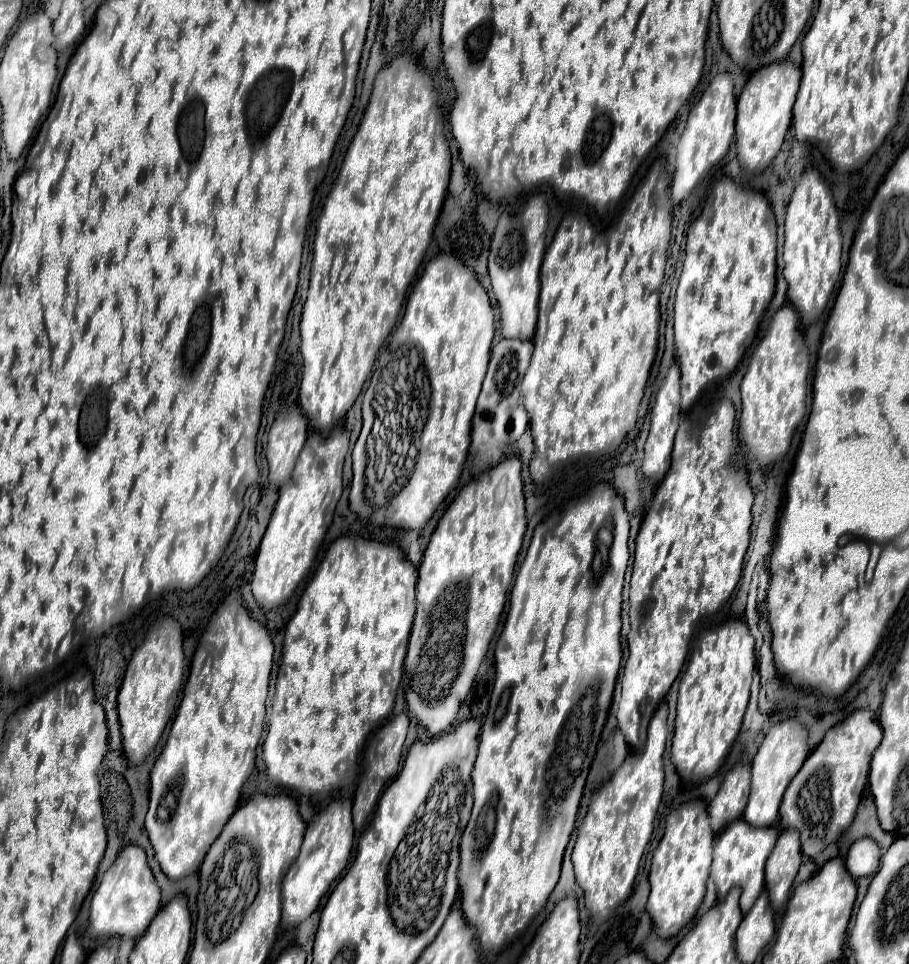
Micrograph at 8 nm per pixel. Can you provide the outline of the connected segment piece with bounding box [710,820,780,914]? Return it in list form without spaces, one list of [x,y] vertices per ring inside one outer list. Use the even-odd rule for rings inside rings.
[[[744,820],[732,822],[732,826],[726,826],[718,834],[718,838],[714,842],[714,862],[710,868],[710,878],[714,880],[716,890],[718,890],[718,900],[724,900],[728,890],[732,886],[738,886],[738,888],[742,888],[742,896],[740,896],[742,912],[746,914],[754,906],[756,898],[764,890],[764,864],[778,840],[778,834],[780,834],[780,830],[776,830],[774,826],[756,828]]]

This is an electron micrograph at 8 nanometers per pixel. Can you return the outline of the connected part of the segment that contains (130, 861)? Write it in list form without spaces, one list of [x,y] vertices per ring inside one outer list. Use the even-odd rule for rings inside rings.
[[[126,846],[118,854],[118,860],[106,870],[100,886],[92,896],[90,922],[86,934],[90,938],[124,936],[138,940],[146,932],[158,910],[160,910],[160,888],[146,862],[146,852],[140,846]]]

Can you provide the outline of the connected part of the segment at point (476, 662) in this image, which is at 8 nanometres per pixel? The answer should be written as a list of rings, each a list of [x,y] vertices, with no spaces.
[[[508,456],[500,466],[488,470],[488,474],[476,476],[466,484],[454,502],[448,506],[444,516],[434,530],[430,544],[424,552],[422,564],[418,568],[418,610],[412,626],[412,636],[406,654],[406,704],[408,712],[430,732],[446,732],[466,700],[468,692],[474,686],[478,668],[488,652],[490,640],[498,628],[510,584],[514,580],[514,568],[518,552],[522,548],[526,532],[526,514],[524,514],[524,492],[520,476],[518,456]]]

